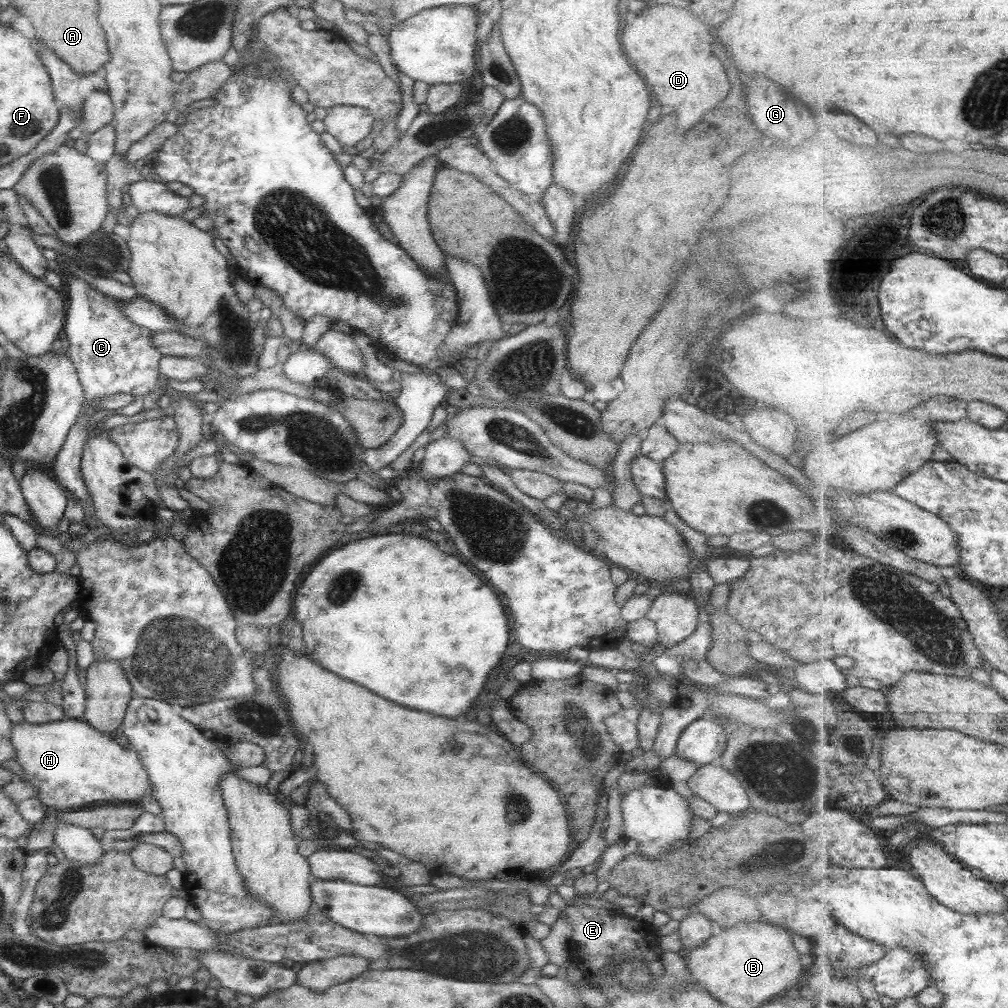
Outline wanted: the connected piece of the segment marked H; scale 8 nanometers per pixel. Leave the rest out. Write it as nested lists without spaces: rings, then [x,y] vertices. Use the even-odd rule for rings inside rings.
[[[62,718],[49,724],[13,724],[10,743],[14,748],[14,760],[23,772],[19,780],[37,790],[36,799],[47,811],[139,803],[141,796],[150,796],[150,784],[137,753],[117,744],[114,735],[97,732],[79,719]]]

